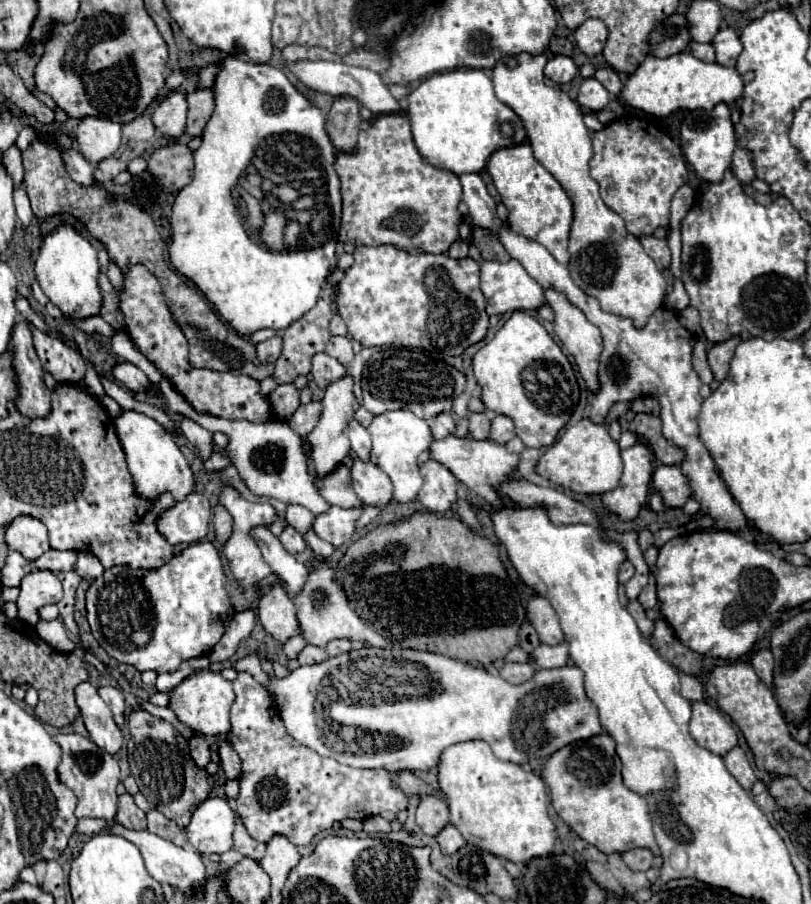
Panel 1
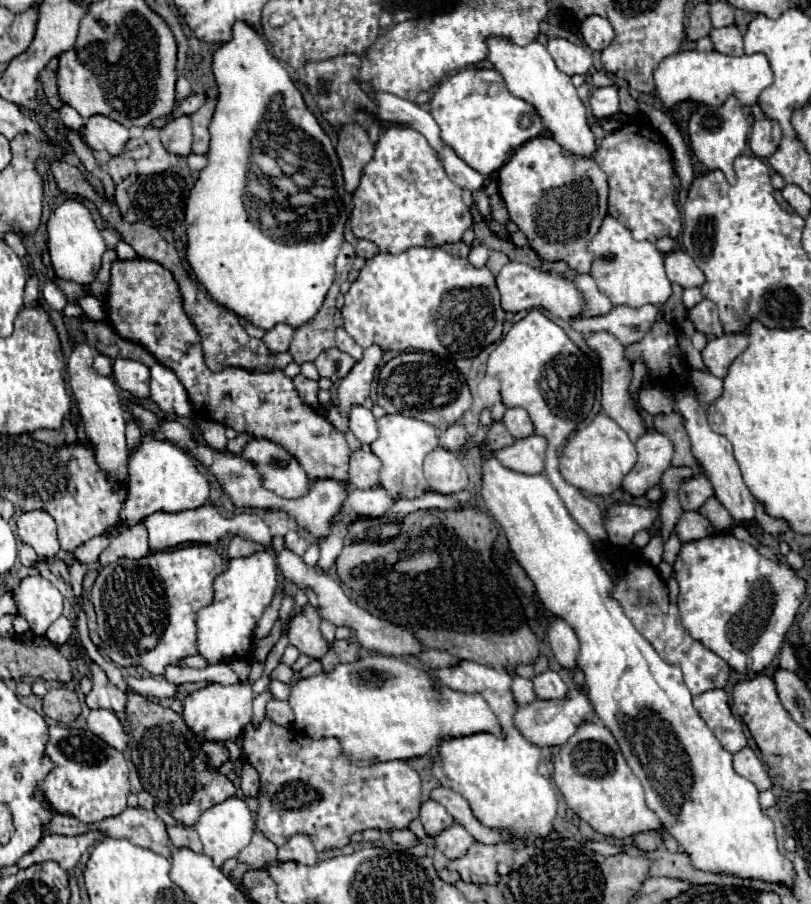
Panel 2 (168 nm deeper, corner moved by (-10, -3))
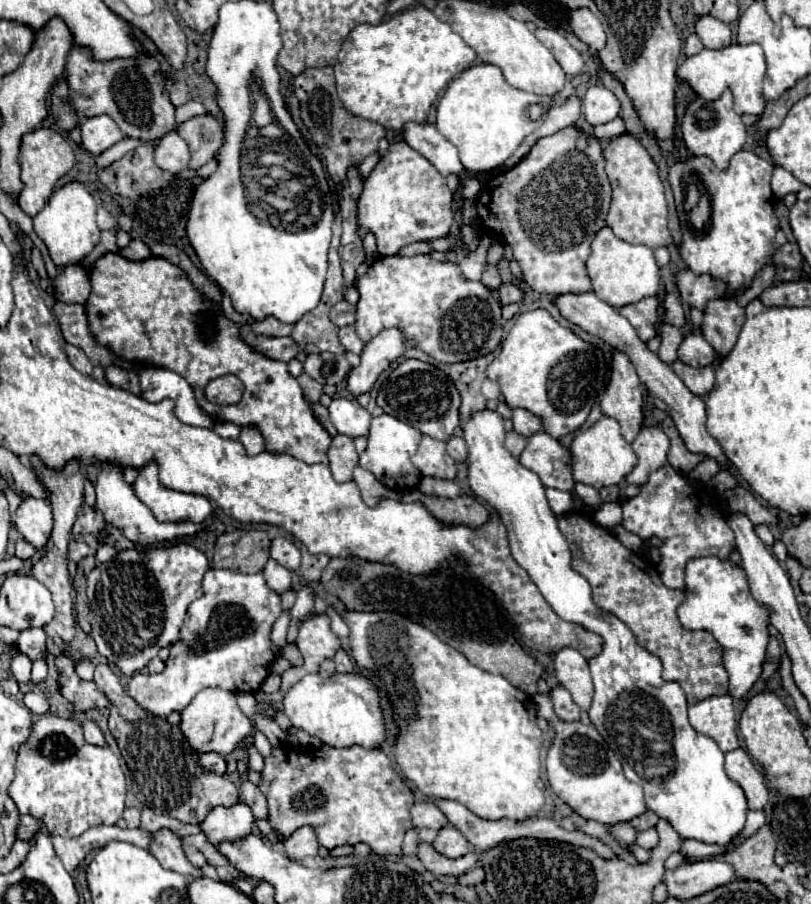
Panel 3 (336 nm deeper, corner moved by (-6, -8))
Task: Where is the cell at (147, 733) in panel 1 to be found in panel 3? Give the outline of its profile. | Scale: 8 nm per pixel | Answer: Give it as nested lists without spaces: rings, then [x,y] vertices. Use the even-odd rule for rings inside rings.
[[[104,663],[96,665],[94,683],[110,699],[108,727],[122,751],[122,757],[132,773],[132,789],[136,797],[156,813],[178,819],[180,823],[198,825],[206,819],[206,813],[218,805],[236,805],[238,789],[226,775],[216,775],[198,763],[198,753],[188,745],[178,725],[170,725],[164,717],[158,717],[142,709],[124,689],[120,677]]]

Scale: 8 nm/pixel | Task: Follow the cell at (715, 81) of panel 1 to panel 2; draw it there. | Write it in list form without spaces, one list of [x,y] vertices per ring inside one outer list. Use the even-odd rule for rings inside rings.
[[[686,50],[674,56],[668,56],[660,62],[654,72],[654,82],[658,88],[658,100],[672,108],[684,100],[696,100],[708,106],[722,106],[724,100],[734,94],[742,106],[754,106],[758,102],[760,92],[772,84],[772,68],[766,56],[758,54],[742,54],[742,56],[726,56],[722,52],[698,52]]]

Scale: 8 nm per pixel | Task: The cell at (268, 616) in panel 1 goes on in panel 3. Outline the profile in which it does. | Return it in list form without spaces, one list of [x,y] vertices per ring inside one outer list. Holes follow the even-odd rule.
[[[312,615],[302,623],[296,645],[304,657],[304,665],[294,669],[294,673],[282,675],[282,691],[288,691],[304,673],[318,673],[320,663],[334,657],[334,653],[342,647],[342,641],[330,631],[328,615]]]

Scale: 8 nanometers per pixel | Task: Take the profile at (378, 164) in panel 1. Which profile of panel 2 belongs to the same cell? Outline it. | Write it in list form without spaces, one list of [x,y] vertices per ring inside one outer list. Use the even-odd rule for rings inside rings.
[[[390,126],[390,128],[380,136],[380,140],[378,140],[378,144],[376,144],[374,158],[366,164],[364,174],[362,174],[362,180],[360,180],[360,186],[356,188],[356,192],[354,192],[354,196],[352,196],[352,204],[354,204],[354,208],[352,208],[352,232],[354,232],[354,236],[374,242],[374,244],[380,248],[380,252],[388,252],[388,254],[400,254],[400,252],[408,250],[410,246],[442,246],[442,244],[446,244],[446,242],[460,242],[464,230],[468,230],[468,228],[472,226],[472,214],[470,214],[468,206],[462,202],[462,188],[458,188],[458,186],[446,176],[446,172],[444,172],[440,160],[436,158],[436,152],[428,146],[426,138],[424,138],[422,134],[418,134],[416,130],[408,128],[408,126]]]

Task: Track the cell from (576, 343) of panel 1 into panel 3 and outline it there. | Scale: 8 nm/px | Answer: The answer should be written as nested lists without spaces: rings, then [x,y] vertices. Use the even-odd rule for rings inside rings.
[[[614,351],[612,353],[612,375],[604,391],[604,397],[600,401],[600,407],[604,415],[620,423],[622,435],[628,443],[632,443],[636,435],[640,433],[642,403],[644,403],[642,383],[636,375],[634,365],[624,353]]]

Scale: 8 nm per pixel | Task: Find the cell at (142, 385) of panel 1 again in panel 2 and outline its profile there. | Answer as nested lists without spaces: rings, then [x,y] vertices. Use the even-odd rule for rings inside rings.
[[[116,358],[112,376],[122,390],[134,394],[136,398],[150,396],[150,370],[144,364],[126,358]]]

